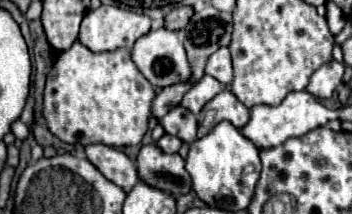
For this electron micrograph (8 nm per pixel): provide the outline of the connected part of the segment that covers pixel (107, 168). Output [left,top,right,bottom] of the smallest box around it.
[84,144,138,194]

